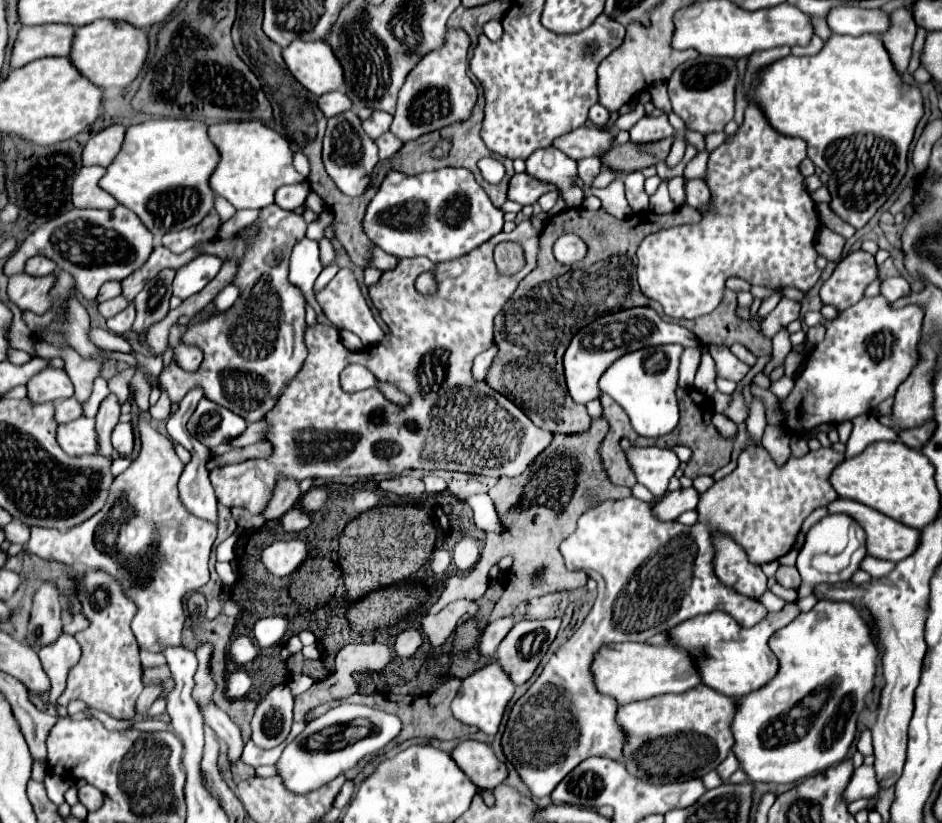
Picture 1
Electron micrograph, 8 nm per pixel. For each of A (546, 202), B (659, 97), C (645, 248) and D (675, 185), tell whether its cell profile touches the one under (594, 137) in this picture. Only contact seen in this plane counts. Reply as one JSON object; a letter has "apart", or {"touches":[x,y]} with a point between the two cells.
{"A":"apart","B":"apart","C":"apart","D":"apart"}

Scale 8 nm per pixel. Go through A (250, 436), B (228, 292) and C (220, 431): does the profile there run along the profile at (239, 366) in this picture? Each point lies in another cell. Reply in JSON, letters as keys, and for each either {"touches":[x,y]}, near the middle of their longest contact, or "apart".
{"A":{"touches":[256,420]},"B":{"touches":[235,299]},"C":{"touches":[225,408]}}

